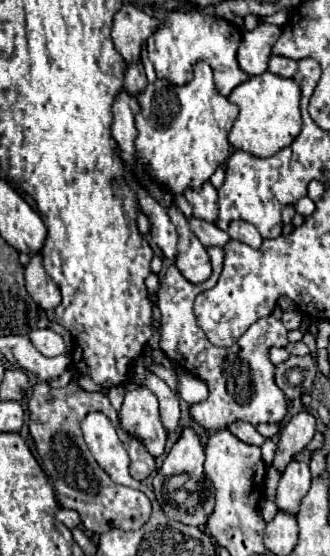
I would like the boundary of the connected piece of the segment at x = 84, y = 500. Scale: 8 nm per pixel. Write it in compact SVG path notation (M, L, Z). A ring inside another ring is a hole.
M75 376L73 382L65 388L53 388L49 384L33 386L33 398L29 400L29 430L35 438L35 446L43 460L45 474L53 482L59 506L79 512L81 522L89 532L99 536L103 532L109 532L111 528L139 530L151 516L151 502L141 490L131 490L127 486L111 482L109 476L99 468L99 464L87 450L81 434L83 416L87 416L89 412L103 412L113 422L119 439L129 452L129 468L135 480L147 480L149 474L155 472L155 458L147 452L147 448L131 438L125 430L121 430L118 412L113 410L107 392L85 392L77 386Z

